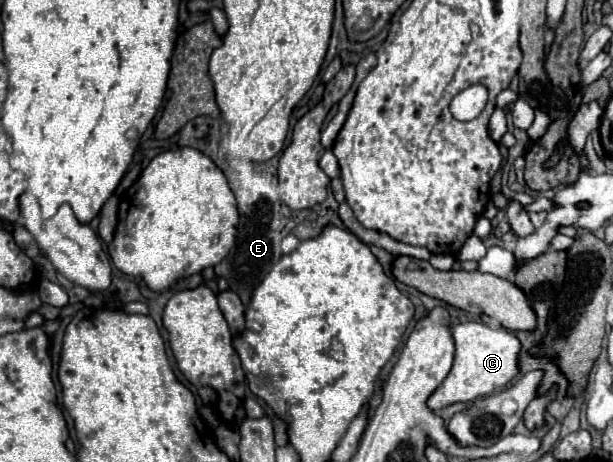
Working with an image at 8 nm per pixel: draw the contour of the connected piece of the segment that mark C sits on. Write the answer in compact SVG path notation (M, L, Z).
M463 322L453 328L453 342L455 342L455 362L449 376L443 384L429 396L427 406L437 412L455 402L471 402L481 396L493 394L495 390L505 388L511 378L517 374L517 350L519 340L505 332L489 328L483 322Z

